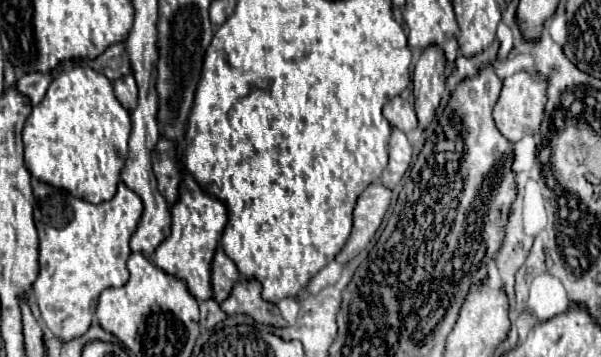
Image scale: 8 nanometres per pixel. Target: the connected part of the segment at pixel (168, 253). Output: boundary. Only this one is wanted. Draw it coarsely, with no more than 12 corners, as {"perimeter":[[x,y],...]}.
{"perimeter":[[185,173],[153,263],[213,299],[227,209]]}

